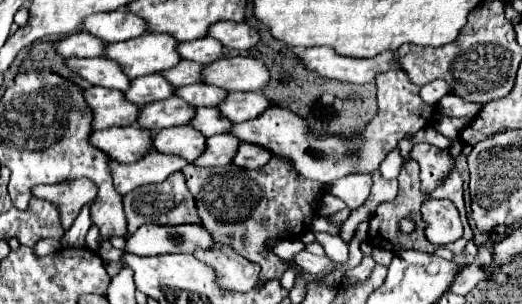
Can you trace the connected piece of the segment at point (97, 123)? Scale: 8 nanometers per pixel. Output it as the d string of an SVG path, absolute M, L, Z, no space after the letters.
M87 87L85 99L93 109L93 129L125 127L137 123L141 107L129 103L125 93L105 87Z

